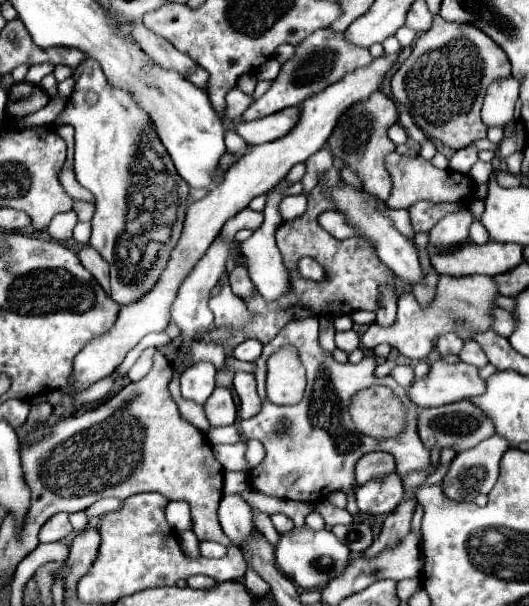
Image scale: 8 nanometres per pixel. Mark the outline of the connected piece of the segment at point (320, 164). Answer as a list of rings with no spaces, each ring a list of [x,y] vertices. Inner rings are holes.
[[[323,147],[321,151],[317,151],[313,157],[309,157],[305,161],[307,165],[307,173],[303,177],[303,193],[309,193],[311,187],[317,185],[317,179],[319,179],[319,171],[329,171],[333,167],[333,155],[331,155],[331,149],[329,147]]]

